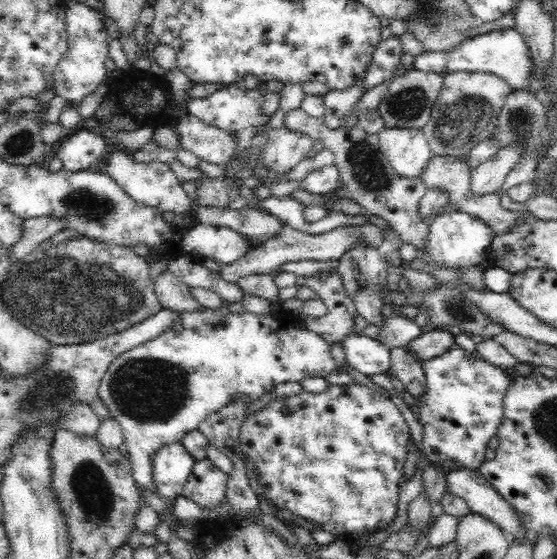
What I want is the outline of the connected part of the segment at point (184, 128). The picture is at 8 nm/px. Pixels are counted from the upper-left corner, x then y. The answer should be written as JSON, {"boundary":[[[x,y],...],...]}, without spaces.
{"boundary":[[[189,113],[179,117],[173,130],[179,134],[178,147],[195,154],[200,161],[223,165],[235,156],[235,131],[226,131],[221,127],[206,124]]]}

